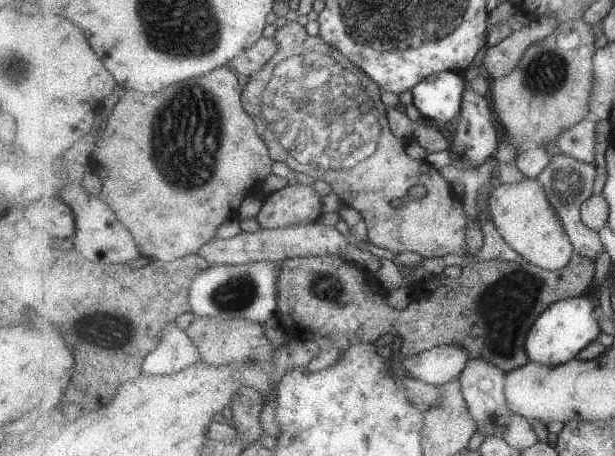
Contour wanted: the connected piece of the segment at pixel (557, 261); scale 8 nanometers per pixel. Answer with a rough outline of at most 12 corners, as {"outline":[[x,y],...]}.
{"outline":[[538,178],[492,187],[501,236],[541,269],[575,247]]}

